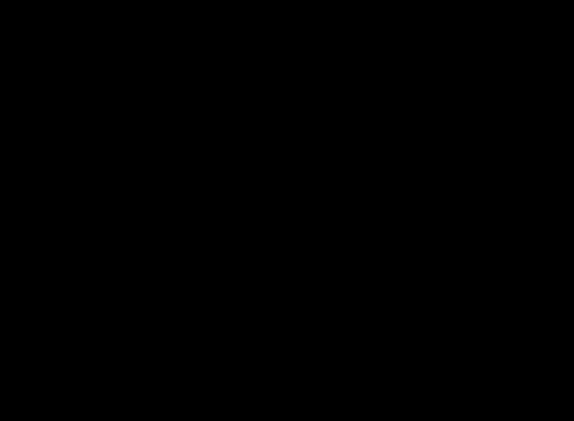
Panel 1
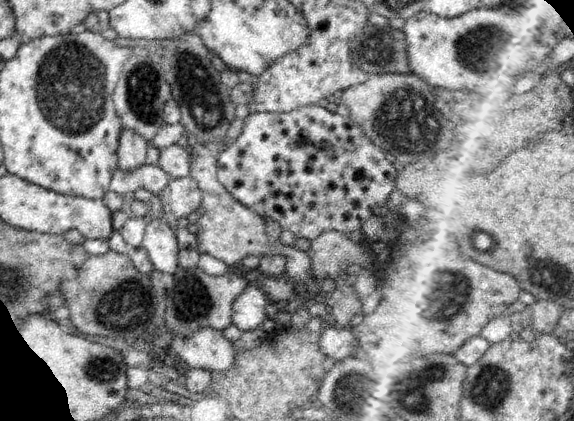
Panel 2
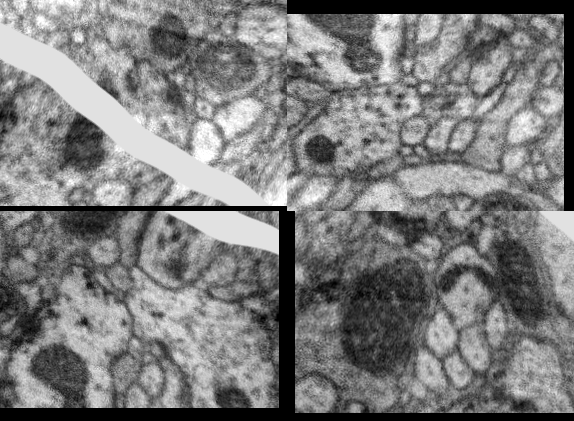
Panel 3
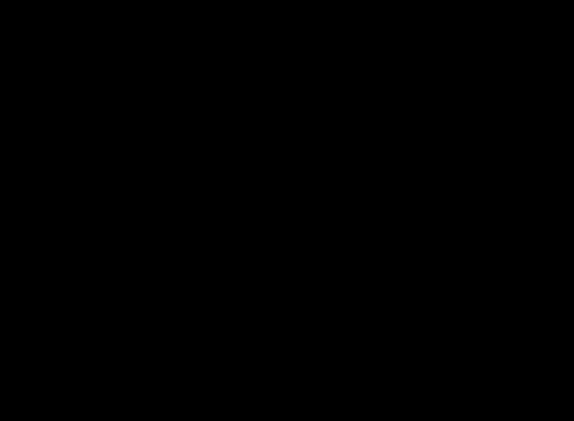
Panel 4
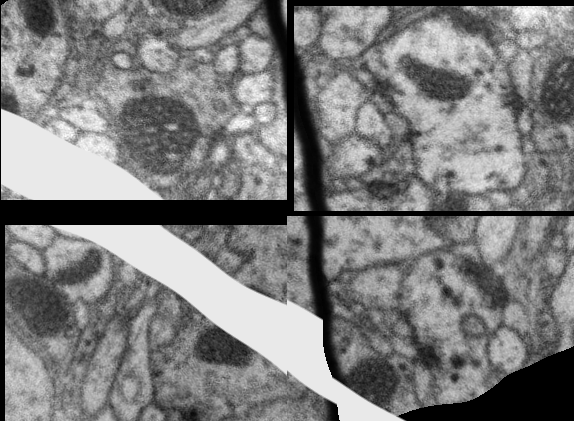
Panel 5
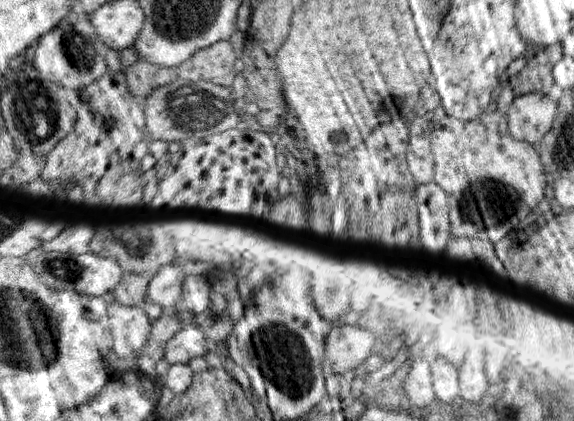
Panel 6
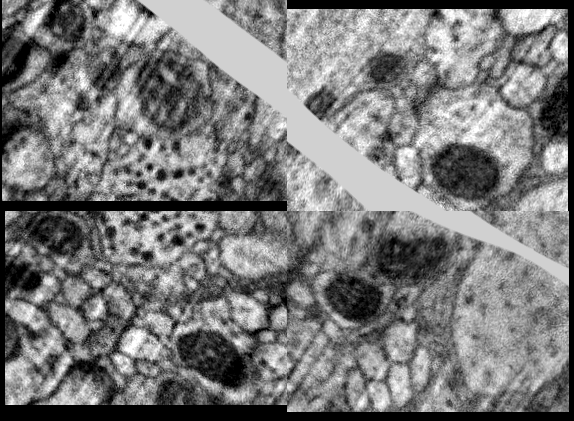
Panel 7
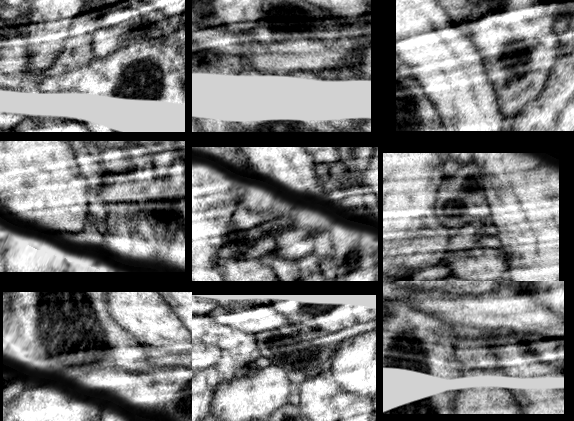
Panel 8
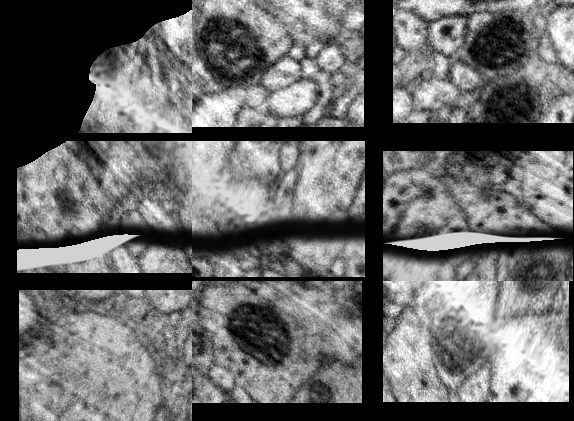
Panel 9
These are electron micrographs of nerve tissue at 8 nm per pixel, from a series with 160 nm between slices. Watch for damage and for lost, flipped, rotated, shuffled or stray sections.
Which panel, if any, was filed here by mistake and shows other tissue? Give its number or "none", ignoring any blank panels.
8

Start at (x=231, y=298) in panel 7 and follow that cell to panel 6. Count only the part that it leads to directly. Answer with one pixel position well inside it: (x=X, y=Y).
(x=331, y=298)

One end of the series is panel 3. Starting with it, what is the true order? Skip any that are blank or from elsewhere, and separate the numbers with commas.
3, 5, 9, 2, 7, 6

